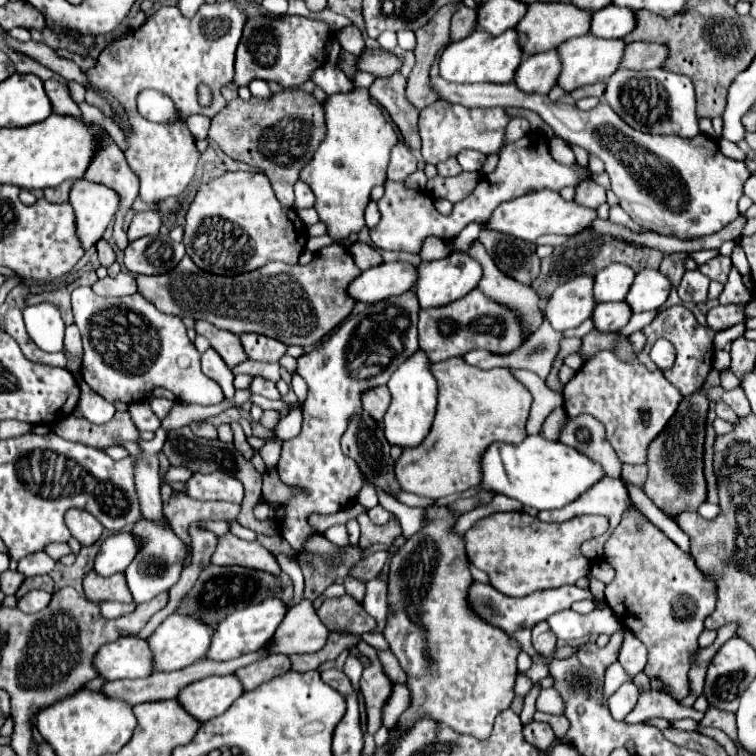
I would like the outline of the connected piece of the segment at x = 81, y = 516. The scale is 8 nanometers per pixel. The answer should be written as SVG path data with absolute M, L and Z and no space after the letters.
M79 508L67 510L65 524L71 530L71 536L75 540L79 540L81 546L95 544L101 538L101 534L103 534L103 526L97 522L97 518L91 516L85 510L79 510Z

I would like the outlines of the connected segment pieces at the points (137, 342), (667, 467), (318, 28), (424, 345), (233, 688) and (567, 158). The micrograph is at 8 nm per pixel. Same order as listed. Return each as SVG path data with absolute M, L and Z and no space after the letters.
M87 286L77 288L71 294L71 304L73 304L75 324L79 326L79 332L83 338L83 352L85 352L83 380L91 386L93 392L97 392L107 402L115 404L119 400L129 404L131 398L141 400L145 392L157 386L171 390L175 398L185 404L211 406L225 400L223 390L219 390L219 384L203 374L199 366L201 354L197 352L195 344L189 340L185 332L185 324L179 316L163 314L161 310L151 306L151 302L147 302L147 298L143 298L139 292L131 296L121 296L121 298L101 298Z
M713 368L703 384L703 388L679 404L675 416L669 420L667 428L649 446L649 476L643 486L645 494L661 508L667 516L675 516L681 510L695 512L701 502L705 502L705 476L703 476L703 440L705 440L705 418L709 400L705 398L705 388L719 384L719 372Z
M255 16L245 24L243 38L237 46L233 84L241 88L249 86L251 80L259 78L267 82L277 82L283 88L297 88L303 82L307 82L309 74L317 66L325 64L323 46L329 36L331 36L329 26L319 20L303 16L283 16L281 22L277 22L269 16Z
M477 288L465 298L459 298L459 302L451 302L451 306L419 312L419 350L423 350L431 362L463 356L479 348L491 350L493 354L511 354L511 350L521 346L521 340L523 326L519 326L517 316L501 304L487 300Z
M233 674L207 676L187 684L185 690L179 690L177 700L193 718L207 722L215 716L221 716L241 694L243 688Z
M553 136L553 140L549 140L549 148L551 148L551 154L557 162L561 164L575 164L575 156L573 156L573 150L565 144L563 138L559 136Z

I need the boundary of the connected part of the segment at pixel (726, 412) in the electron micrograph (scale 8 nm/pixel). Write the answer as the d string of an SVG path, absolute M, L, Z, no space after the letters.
M717 402L717 404L715 404L715 414L717 414L717 418L727 420L727 422L735 422L735 420L737 420L735 412L733 412L725 402Z

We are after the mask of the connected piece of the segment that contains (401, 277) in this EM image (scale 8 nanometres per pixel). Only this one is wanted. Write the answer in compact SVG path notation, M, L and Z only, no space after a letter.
M383 262L361 272L361 276L347 286L347 294L357 302L373 304L407 292L415 282L417 268L409 262Z

